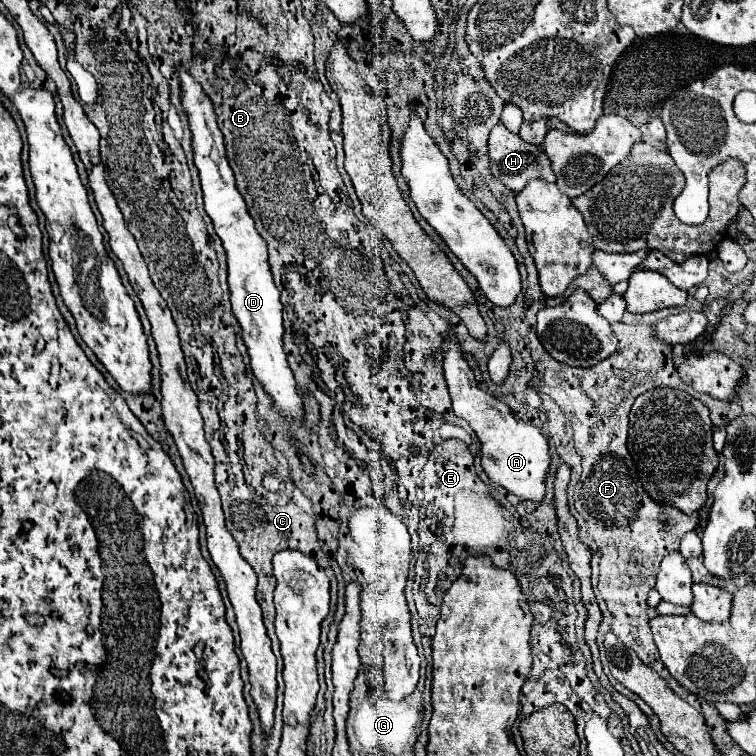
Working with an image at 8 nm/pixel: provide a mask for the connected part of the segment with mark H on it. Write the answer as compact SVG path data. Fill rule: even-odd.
M499 123L499 125L495 125L491 129L491 135L489 135L489 157L491 157L491 173L503 185L507 185L515 193L523 191L525 185L527 185L527 181L531 181L535 177L537 179L545 179L549 183L555 181L555 173L551 169L551 161L543 153L543 149L539 145L523 141L519 135L511 133L503 123Z

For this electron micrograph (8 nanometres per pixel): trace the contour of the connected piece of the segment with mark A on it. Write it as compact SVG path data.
M449 333L449 339L443 343L443 351L445 351L443 371L445 371L445 381L449 385L449 393L453 401L453 413L465 419L469 427L475 431L481 443L483 471L493 483L505 487L509 493L517 495L519 499L541 503L545 499L545 479L547 479L547 471L551 463L547 439L541 435L537 427L517 419L503 401L499 401L491 393L485 393L477 387L473 371L469 369L457 345L457 339L451 333Z

